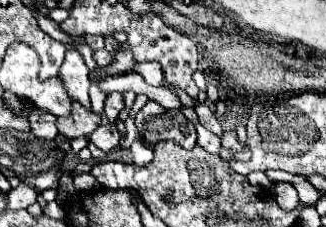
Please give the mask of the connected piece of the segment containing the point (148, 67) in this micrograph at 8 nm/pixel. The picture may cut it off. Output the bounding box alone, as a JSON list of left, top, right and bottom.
[133,62,161,86]

